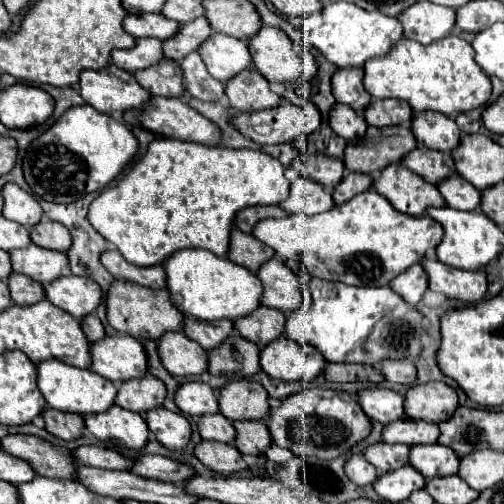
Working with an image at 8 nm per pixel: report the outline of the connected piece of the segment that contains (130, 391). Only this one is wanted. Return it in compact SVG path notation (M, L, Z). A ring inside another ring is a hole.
M142 376L140 380L126 380L118 386L114 404L134 412L146 412L154 406L160 406L166 396L164 382L154 376Z

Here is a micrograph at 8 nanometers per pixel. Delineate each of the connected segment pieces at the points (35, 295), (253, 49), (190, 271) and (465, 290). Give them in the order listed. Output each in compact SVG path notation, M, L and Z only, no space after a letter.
M12 272L12 276L8 276L8 288L12 304L36 304L44 300L44 288L24 274Z
M262 26L260 32L248 40L248 50L254 68L266 80L294 82L300 78L316 76L314 58L302 58L296 54L290 38L280 28Z
M180 250L174 252L166 262L164 270L168 276L168 292L172 304L184 314L194 316L198 320L220 320L230 318L236 320L254 312L260 306L262 284L248 268L240 264L232 264L228 258L218 258L208 250Z
M424 258L420 264L424 272L428 272L428 288L434 292L442 292L448 298L464 300L470 304L480 302L486 294L488 282L484 272L464 272L428 258Z

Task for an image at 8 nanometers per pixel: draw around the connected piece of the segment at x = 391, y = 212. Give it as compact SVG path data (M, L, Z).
M368 190L362 194L356 194L352 200L334 206L328 212L320 212L316 216L304 216L304 214L288 214L286 218L266 218L260 220L252 234L268 244L282 262L292 272L306 272L312 278L324 278L324 280L336 280L350 286L388 286L388 282L410 268L412 264L420 262L426 254L426 250L436 248L444 236L442 226L432 220L430 216L408 216L392 208L392 204L380 196L376 190Z

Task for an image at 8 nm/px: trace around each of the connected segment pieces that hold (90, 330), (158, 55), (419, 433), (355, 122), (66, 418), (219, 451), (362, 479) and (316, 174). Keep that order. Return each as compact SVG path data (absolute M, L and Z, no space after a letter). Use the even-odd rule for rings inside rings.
M88 314L88 316L80 318L80 326L82 326L82 330L90 342L104 338L104 326L96 318L96 314Z
M140 38L136 40L136 46L130 50L112 50L110 58L112 58L112 64L116 64L118 68L124 68L126 72L144 70L164 58L162 42L156 38Z
M396 420L392 424L386 424L382 430L382 440L390 442L390 444L406 444L406 446L414 446L414 444L436 444L438 440L438 426L432 422L422 422L422 420Z
M336 102L336 108L332 108L328 118L330 118L330 128L344 140L360 140L360 136L364 136L368 128L360 112L354 112L352 108L340 102Z
M46 406L44 412L42 412L42 418L44 418L44 428L50 434L54 434L56 438L76 440L78 436L82 436L84 420L82 420L80 414L60 412L60 410L54 410L54 408Z
M202 440L200 444L196 444L194 454L204 466L208 466L210 470L220 472L220 474L232 474L232 472L240 472L246 468L246 462L242 460L242 456L234 444Z
M350 454L350 458L344 462L344 472L358 486L368 486L378 476L376 468L372 468L372 464L368 464L362 454Z
M302 154L300 160L302 160L300 166L298 166L298 158L296 158L292 162L292 168L296 168L302 176L316 180L324 188L332 188L334 184L338 184L342 180L342 174L344 174L342 160L336 160L336 158L324 156L324 154Z

